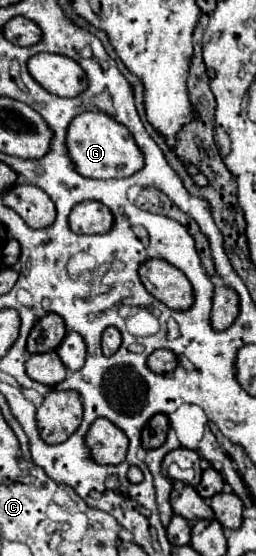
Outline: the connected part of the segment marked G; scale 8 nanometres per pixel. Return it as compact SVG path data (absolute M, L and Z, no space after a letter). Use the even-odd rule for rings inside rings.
M84 111L74 117L68 127L68 153L76 165L76 171L92 179L130 177L144 167L144 153L132 139L132 133L104 111ZM118 165L124 165L124 169L118 171Z

